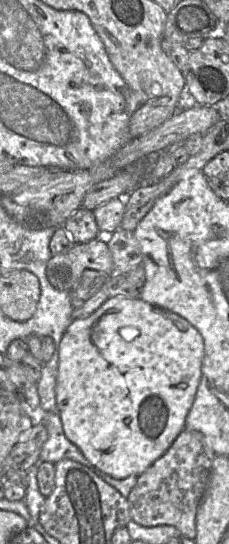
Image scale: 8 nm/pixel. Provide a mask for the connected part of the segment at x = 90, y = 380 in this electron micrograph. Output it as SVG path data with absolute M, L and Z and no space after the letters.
M116 296L108 298L96 311L86 318L76 318L65 330L59 347L58 373L56 379L56 404L65 436L75 444L83 455L100 470L116 479L141 475L172 444L185 427L185 418L194 402L202 377L204 340L199 331L185 318L141 298Z

